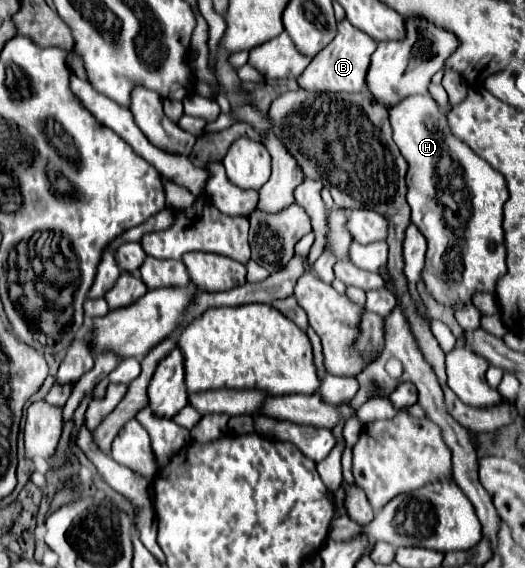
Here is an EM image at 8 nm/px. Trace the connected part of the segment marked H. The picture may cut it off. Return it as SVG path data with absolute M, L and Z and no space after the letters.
M411 95L401 99L397 107L389 107L393 139L409 163L407 173L407 201L411 205L411 221L427 239L427 261L421 273L429 293L451 307L469 303L477 291L495 293L495 281L507 271L505 267L505 231L503 231L503 205L509 199L505 179L495 173L479 155L475 155L463 141L451 135L445 113L439 109L431 95Z

